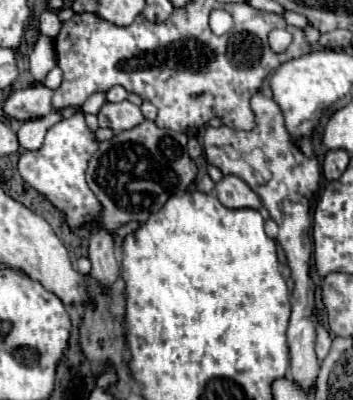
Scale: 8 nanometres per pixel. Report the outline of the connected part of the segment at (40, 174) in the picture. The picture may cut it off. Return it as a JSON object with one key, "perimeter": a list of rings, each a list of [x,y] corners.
{"perimeter":[[[81,111],[73,113],[69,119],[55,123],[47,135],[45,143],[39,151],[31,151],[19,157],[19,173],[33,189],[43,193],[53,205],[57,205],[65,217],[69,227],[81,227],[83,223],[93,223],[101,209],[99,201],[91,193],[85,181],[85,169],[89,157],[97,151],[97,141],[85,125],[85,117]]]}

